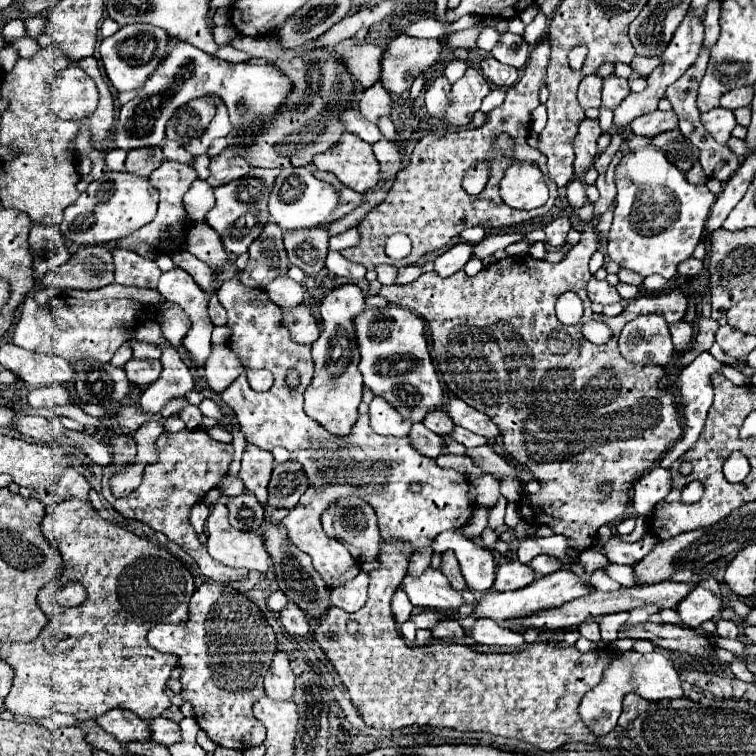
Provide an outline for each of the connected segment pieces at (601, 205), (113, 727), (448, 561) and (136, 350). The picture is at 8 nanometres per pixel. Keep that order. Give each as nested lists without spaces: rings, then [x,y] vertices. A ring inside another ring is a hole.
[[[617,152],[609,167],[607,168],[607,172],[605,174],[599,174],[599,178],[597,178],[597,182],[595,182],[595,186],[599,188],[599,192],[601,192],[601,198],[595,202],[595,214],[599,216],[599,214],[603,214],[603,212],[607,212],[607,208],[609,206],[613,206],[613,200],[615,200],[615,182],[613,182],[613,170],[615,170],[615,166],[617,166],[617,162],[621,160],[621,152]]]
[[[125,708],[107,710],[97,718],[97,724],[123,744],[129,740],[149,740],[149,724]]]
[[[447,550],[447,552],[441,554],[441,572],[449,578],[449,582],[451,582],[451,586],[453,586],[455,590],[467,588],[467,586],[465,586],[465,580],[461,578],[461,572],[459,572],[457,558],[455,558],[455,554],[453,554],[451,550]]]
[[[131,336],[129,342],[131,342],[131,348],[133,348],[133,358],[137,358],[137,360],[141,360],[141,358],[159,358],[161,356],[157,346],[153,346],[153,344],[137,342],[137,340],[133,340],[133,336]]]

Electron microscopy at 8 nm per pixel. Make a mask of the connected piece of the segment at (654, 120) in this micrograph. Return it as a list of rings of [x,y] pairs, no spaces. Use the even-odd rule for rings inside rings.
[[[655,110],[651,114],[645,114],[641,118],[635,118],[631,122],[631,132],[633,134],[641,134],[641,136],[657,136],[661,132],[667,130],[675,130],[677,128],[677,114],[673,110]]]

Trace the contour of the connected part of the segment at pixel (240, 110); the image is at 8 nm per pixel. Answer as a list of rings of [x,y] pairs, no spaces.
[[[177,42],[171,50],[171,54],[161,62],[161,66],[157,66],[157,70],[147,78],[147,82],[137,90],[137,96],[133,100],[129,100],[125,106],[121,106],[119,110],[119,122],[115,128],[115,146],[123,148],[123,150],[133,150],[133,148],[145,148],[145,146],[159,146],[165,140],[165,126],[169,122],[169,118],[175,114],[175,110],[199,96],[219,96],[227,110],[229,110],[229,118],[235,130],[243,130],[243,128],[251,128],[253,134],[257,134],[261,130],[261,122],[265,118],[271,118],[277,110],[277,106],[285,100],[285,96],[291,90],[291,82],[273,66],[251,66],[251,64],[231,64],[225,62],[221,58],[215,58],[211,54],[205,54],[203,50],[195,48],[189,42]]]

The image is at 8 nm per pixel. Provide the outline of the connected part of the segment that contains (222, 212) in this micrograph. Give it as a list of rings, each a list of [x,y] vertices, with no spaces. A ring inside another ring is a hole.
[[[251,168],[251,172],[263,172],[261,178],[241,178],[237,182],[229,182],[215,188],[217,204],[215,208],[205,216],[207,224],[221,236],[225,250],[233,254],[243,254],[251,246],[251,242],[263,232],[265,224],[269,222],[269,210],[267,200],[271,194],[271,188],[275,184],[275,178],[279,170],[265,170],[265,168]]]

